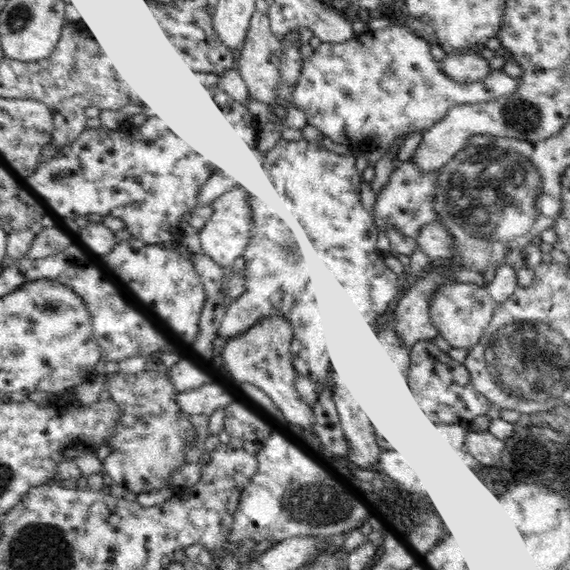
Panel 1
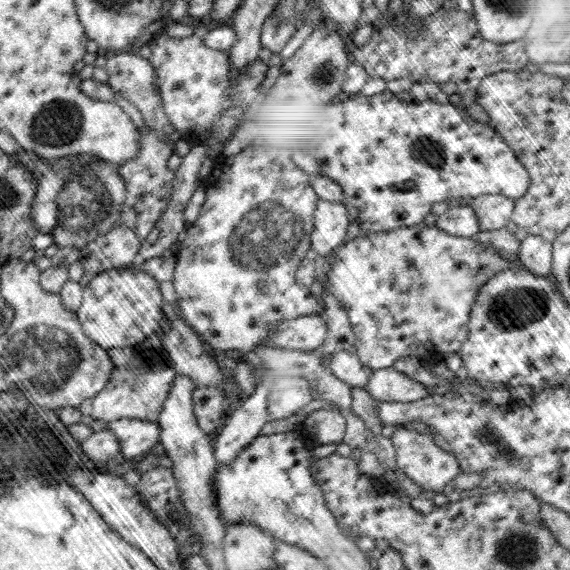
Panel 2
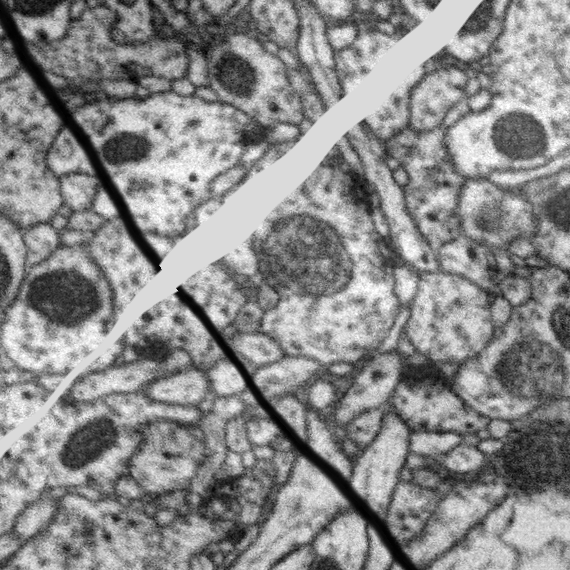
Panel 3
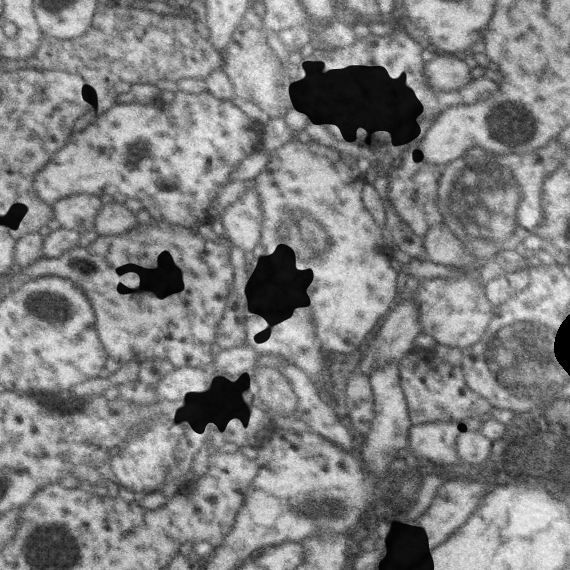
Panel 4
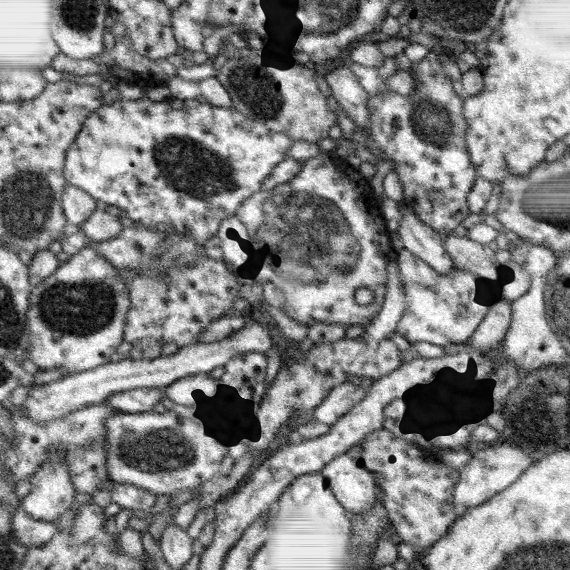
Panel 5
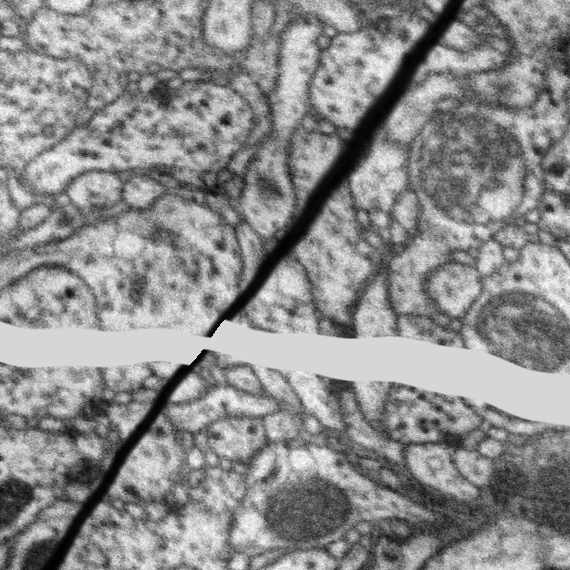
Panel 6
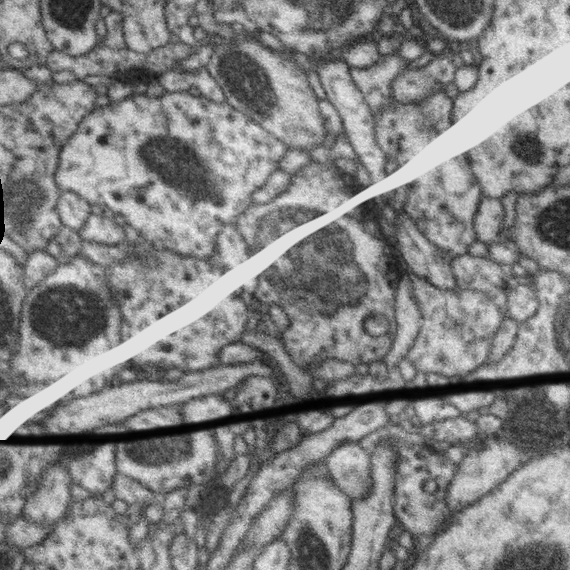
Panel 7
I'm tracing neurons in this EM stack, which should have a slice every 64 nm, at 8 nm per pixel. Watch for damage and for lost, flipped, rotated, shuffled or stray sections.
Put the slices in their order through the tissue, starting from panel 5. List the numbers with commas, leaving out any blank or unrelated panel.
5, 7, 3, 2, 4, 1, 6

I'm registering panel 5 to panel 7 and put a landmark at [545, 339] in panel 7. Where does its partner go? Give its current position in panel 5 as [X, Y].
[538, 316]

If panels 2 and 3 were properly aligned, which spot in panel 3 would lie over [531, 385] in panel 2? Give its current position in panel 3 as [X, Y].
[45, 376]

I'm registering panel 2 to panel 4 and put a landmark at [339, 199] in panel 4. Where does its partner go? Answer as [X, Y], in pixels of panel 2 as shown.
[230, 199]

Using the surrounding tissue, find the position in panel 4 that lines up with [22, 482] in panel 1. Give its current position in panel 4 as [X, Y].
[29, 479]

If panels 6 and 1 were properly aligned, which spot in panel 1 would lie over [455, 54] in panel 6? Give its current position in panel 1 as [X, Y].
[478, 87]

